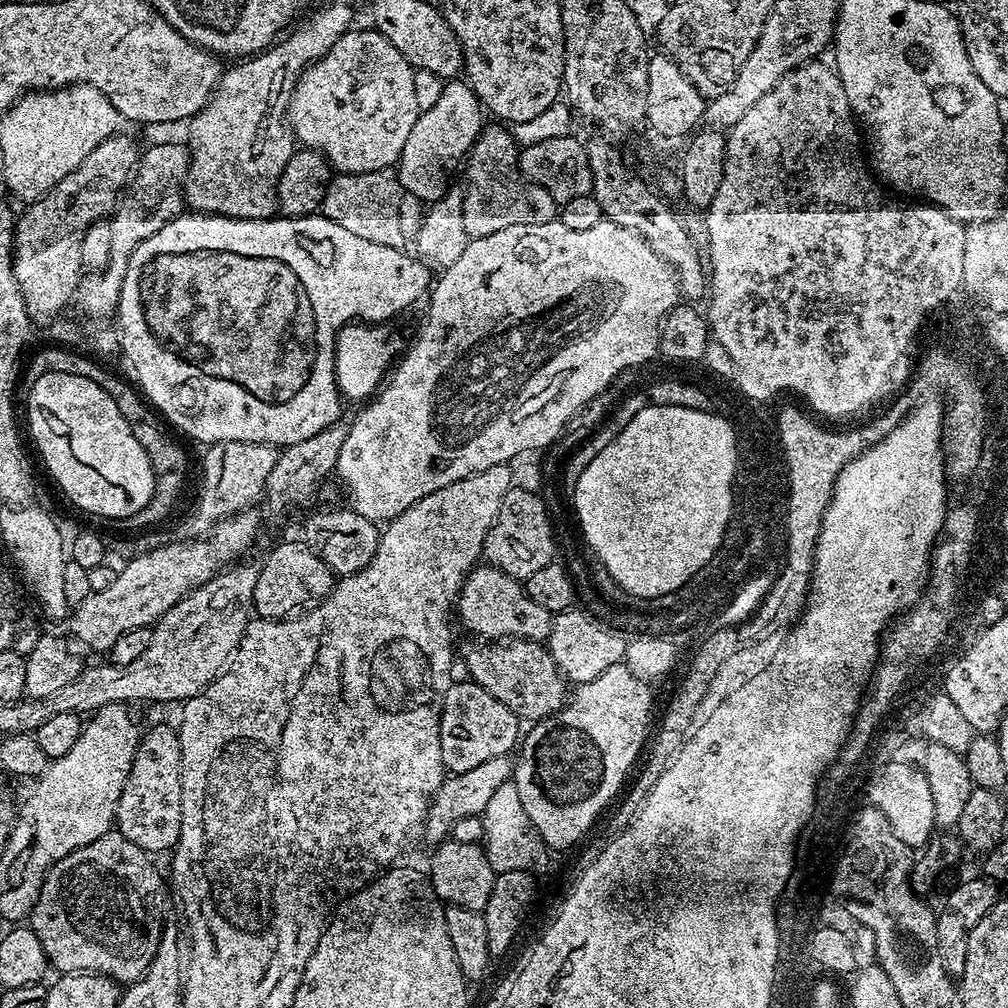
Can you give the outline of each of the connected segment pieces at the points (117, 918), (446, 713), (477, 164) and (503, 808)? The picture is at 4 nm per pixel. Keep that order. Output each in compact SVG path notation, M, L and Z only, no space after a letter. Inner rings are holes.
M113 830L102 838L90 842L78 850L74 850L51 868L44 878L44 884L40 888L38 902L32 907L30 926L34 930L34 934L38 934L38 942L42 942L42 950L48 956L49 965L53 969L57 968L57 973L107 976L108 979L115 980L117 985L120 986L135 984L137 980L144 977L160 945L160 935L165 929L165 925L163 923L160 924L160 912L156 908L160 908L164 904L164 884L166 888L166 880L165 877L164 880L160 877L160 872L152 865L152 860L153 857L149 853L143 852L138 846L134 846L134 842L127 840L119 830Z
M454 682L448 687L440 711L440 737L442 762L449 773L468 771L490 759L509 755L517 747L521 736L520 717L498 702L494 694L471 682Z
M496 126L500 128L488 128L485 127L481 131L480 136L477 137L475 142L472 144L472 151L468 153L466 157L466 169L468 173L465 174L465 184L462 184L462 191L464 193L464 205L462 206L462 219L466 226L466 234L473 240L478 238L486 238L486 234L495 234L498 230L506 230L509 226L526 226L527 224L541 224L542 222L550 222L551 220L557 219L558 216L558 205L552 195L547 192L544 188L541 188L539 184L533 184L531 180L520 169L520 154L521 149L516 143L515 135L507 127Z
M515 783L504 784L493 792L489 804L482 813L486 840L486 855L497 873L510 870L522 870L535 873L548 860L550 849L543 838L534 830L530 818L526 818L526 809L522 806L522 797L518 795Z

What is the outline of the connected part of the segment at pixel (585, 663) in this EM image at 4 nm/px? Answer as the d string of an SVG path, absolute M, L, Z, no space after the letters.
M585 610L576 611L557 612L553 615L546 647L565 681L572 683L573 680L573 685L579 686L594 682L594 678L598 678L610 666L621 663L624 659L626 640L617 629L596 620Z

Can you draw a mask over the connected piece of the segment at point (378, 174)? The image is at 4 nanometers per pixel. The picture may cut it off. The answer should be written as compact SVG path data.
M395 167L370 170L366 174L336 174L328 184L324 200L320 204L320 212L330 218L330 222L338 222L338 226L358 234L358 238L366 238L366 242L404 248L406 241L403 238L400 217L404 195Z

